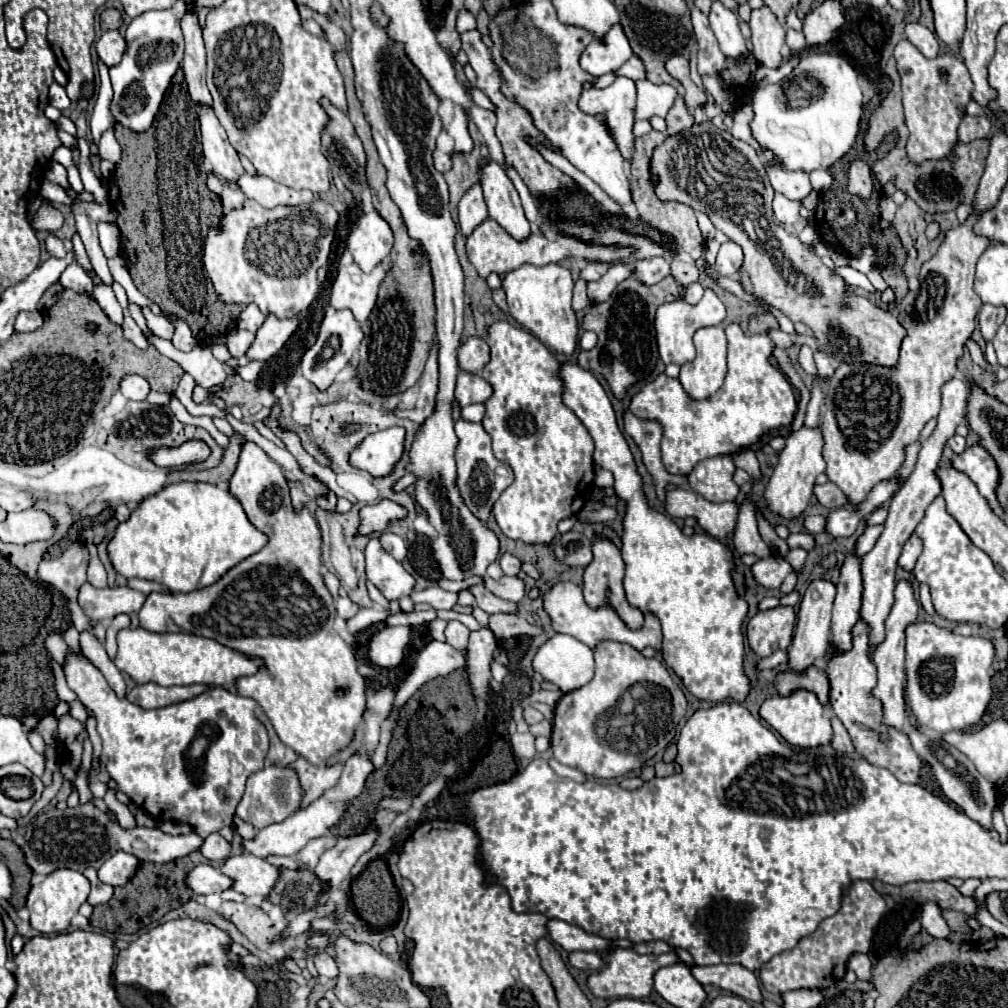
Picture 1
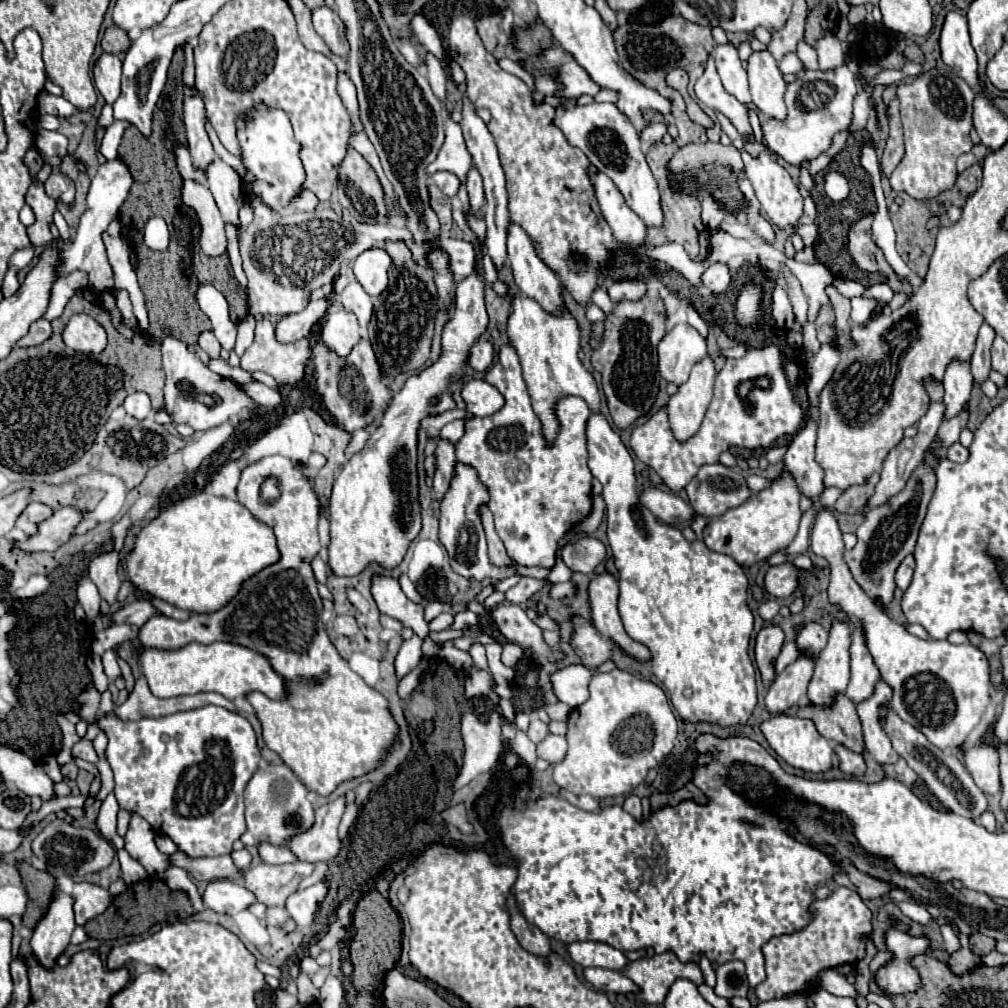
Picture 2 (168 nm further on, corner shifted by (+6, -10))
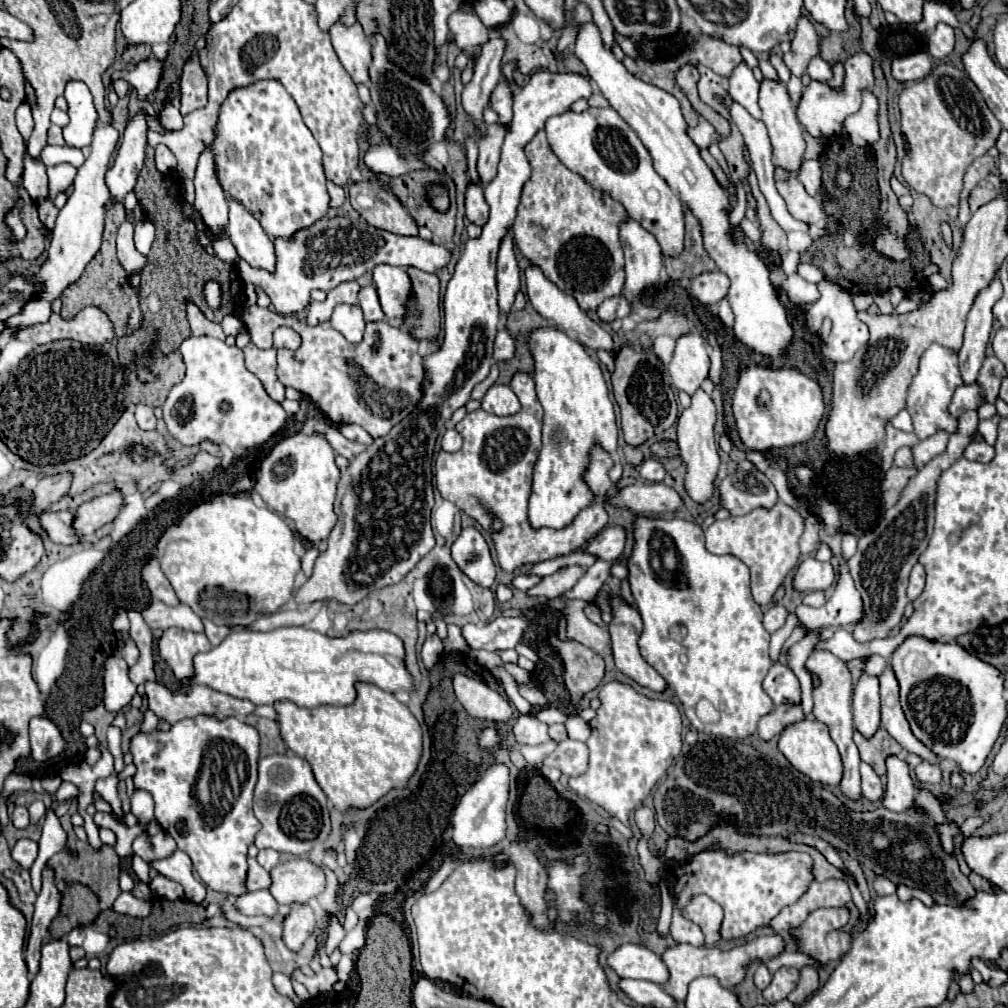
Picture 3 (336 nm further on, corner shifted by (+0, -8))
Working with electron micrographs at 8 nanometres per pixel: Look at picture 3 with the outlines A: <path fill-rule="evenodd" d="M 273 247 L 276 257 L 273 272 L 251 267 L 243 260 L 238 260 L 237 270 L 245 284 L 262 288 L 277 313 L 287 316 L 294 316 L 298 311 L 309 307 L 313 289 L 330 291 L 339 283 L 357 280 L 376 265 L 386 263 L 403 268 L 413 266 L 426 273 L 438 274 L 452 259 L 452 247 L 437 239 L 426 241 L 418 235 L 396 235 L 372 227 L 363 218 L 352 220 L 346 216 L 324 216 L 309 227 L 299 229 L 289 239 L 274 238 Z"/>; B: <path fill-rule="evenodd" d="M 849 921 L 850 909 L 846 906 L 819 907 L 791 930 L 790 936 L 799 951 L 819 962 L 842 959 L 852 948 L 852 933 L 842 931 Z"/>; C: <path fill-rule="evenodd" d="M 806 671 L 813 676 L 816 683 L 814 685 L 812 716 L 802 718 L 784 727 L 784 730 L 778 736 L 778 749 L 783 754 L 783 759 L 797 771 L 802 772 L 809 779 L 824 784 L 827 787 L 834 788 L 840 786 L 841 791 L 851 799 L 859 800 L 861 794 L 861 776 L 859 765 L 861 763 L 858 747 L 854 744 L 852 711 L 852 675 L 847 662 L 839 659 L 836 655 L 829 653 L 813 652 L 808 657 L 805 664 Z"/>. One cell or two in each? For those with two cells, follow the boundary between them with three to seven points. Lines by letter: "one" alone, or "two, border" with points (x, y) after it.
A: one
B: one
C: two, border (811, 716), (819, 720), (828, 729), (829, 737), (837, 747), (842, 763), (839, 784)

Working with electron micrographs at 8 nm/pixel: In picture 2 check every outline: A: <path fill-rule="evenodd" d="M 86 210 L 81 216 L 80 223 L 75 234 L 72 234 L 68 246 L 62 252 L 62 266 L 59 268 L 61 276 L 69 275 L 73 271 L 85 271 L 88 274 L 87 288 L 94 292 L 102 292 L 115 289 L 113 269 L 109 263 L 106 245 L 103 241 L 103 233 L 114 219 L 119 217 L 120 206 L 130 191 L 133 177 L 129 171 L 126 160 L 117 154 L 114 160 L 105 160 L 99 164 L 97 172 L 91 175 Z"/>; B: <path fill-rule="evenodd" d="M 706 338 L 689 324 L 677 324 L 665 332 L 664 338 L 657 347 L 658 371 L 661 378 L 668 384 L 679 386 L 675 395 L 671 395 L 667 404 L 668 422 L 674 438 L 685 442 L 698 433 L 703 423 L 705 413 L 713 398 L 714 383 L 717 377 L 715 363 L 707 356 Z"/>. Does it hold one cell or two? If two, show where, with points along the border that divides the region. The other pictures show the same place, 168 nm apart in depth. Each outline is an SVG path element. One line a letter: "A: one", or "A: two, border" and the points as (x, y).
A: one
B: two, border (707, 356), (691, 369), (687, 379), (679, 386)

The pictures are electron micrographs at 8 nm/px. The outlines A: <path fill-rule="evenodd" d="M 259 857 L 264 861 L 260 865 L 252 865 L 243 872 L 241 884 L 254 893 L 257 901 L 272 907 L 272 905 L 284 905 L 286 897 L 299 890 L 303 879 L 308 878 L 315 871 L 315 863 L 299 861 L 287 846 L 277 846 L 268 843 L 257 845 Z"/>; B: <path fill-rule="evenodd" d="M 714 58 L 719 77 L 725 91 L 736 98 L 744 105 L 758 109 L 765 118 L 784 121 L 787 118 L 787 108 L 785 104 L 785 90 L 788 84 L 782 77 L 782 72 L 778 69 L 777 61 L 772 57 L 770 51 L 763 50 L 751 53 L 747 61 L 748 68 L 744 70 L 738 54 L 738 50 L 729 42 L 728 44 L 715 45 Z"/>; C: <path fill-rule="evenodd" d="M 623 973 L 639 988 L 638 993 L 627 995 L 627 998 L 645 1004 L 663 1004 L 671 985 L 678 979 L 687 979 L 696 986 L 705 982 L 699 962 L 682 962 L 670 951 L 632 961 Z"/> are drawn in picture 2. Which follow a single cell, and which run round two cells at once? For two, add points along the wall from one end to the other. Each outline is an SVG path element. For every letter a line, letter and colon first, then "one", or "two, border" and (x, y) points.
A: two, border (296, 861), (280, 863), (264, 863)
B: two, border (747, 70), (746, 77), (751, 104)
C: one

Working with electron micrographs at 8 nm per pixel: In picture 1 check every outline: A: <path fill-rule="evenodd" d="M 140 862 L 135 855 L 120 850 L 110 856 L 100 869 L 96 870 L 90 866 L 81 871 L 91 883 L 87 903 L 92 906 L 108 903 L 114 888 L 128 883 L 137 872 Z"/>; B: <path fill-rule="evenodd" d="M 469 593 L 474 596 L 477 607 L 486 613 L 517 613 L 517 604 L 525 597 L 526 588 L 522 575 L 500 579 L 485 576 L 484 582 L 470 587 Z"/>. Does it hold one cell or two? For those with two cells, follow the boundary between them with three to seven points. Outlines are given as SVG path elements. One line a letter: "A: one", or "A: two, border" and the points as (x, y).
A: two, border (97, 870), (97, 876), (113, 888)
B: two, border (482, 584), (493, 594), (516, 604)

